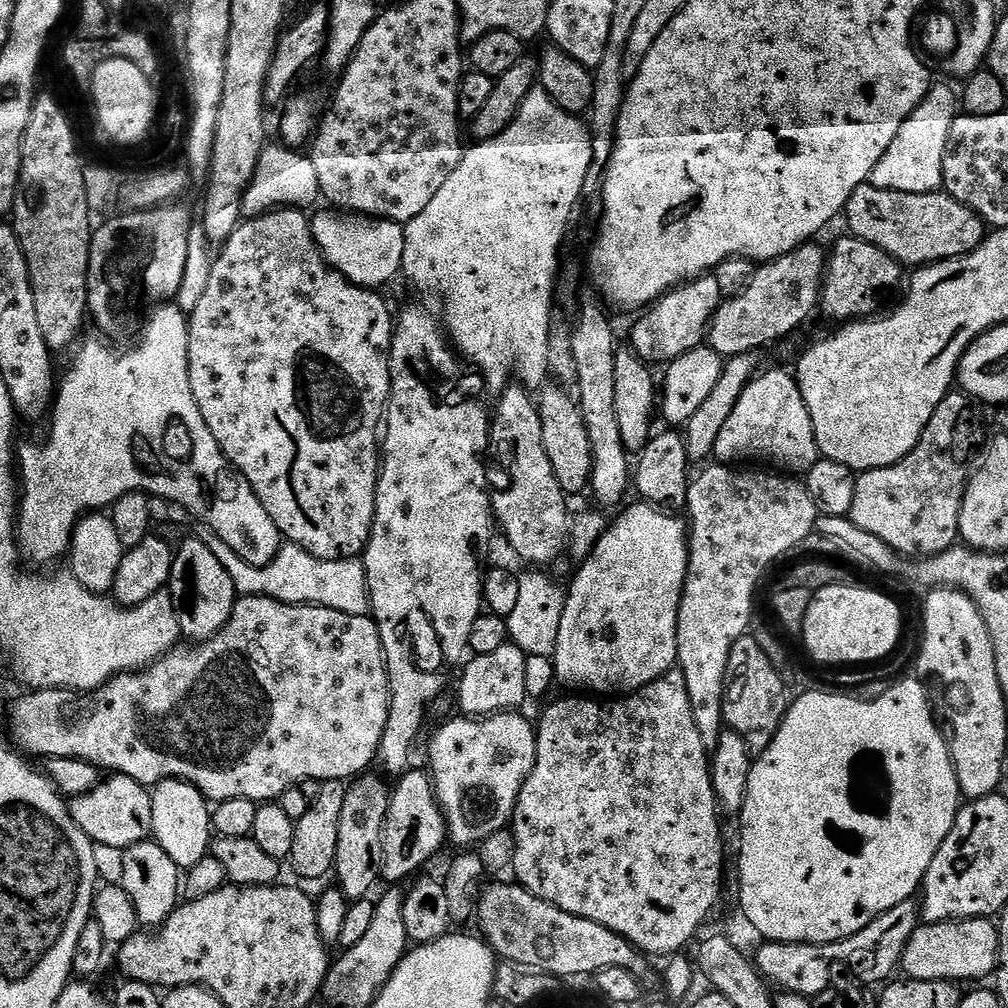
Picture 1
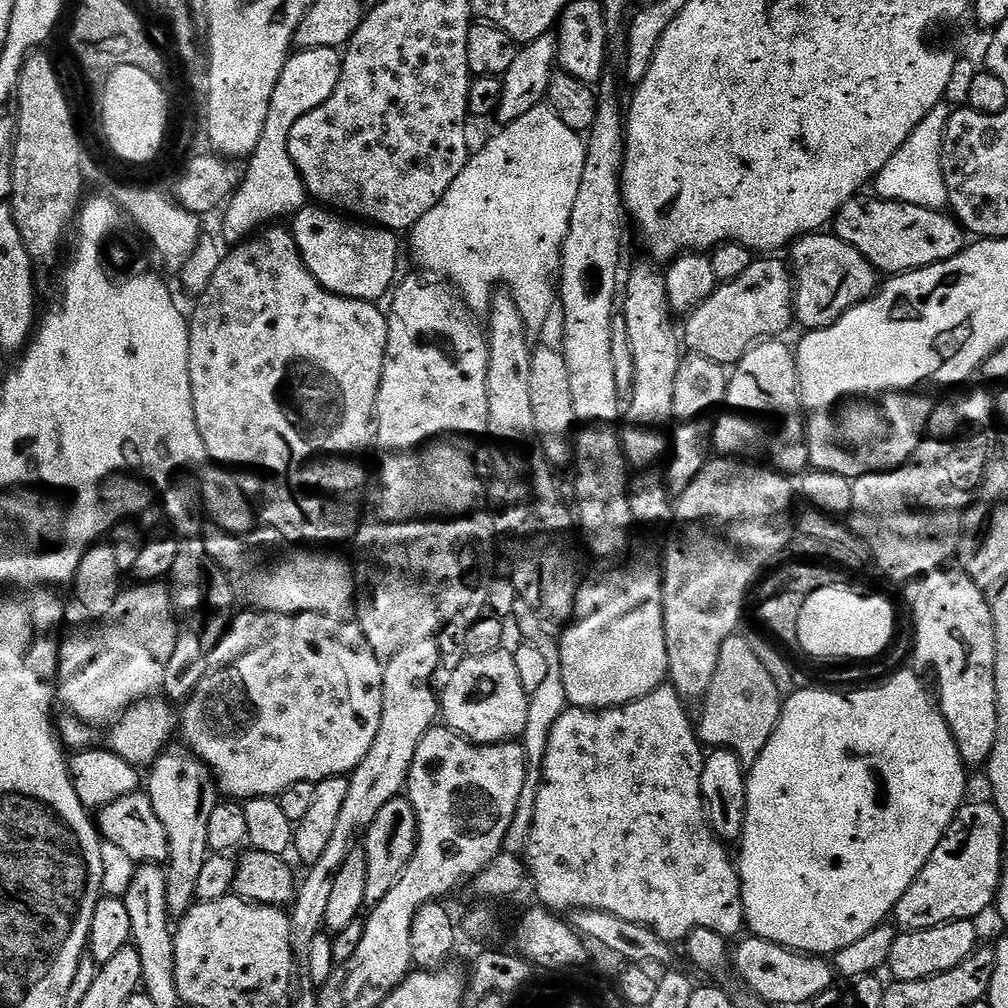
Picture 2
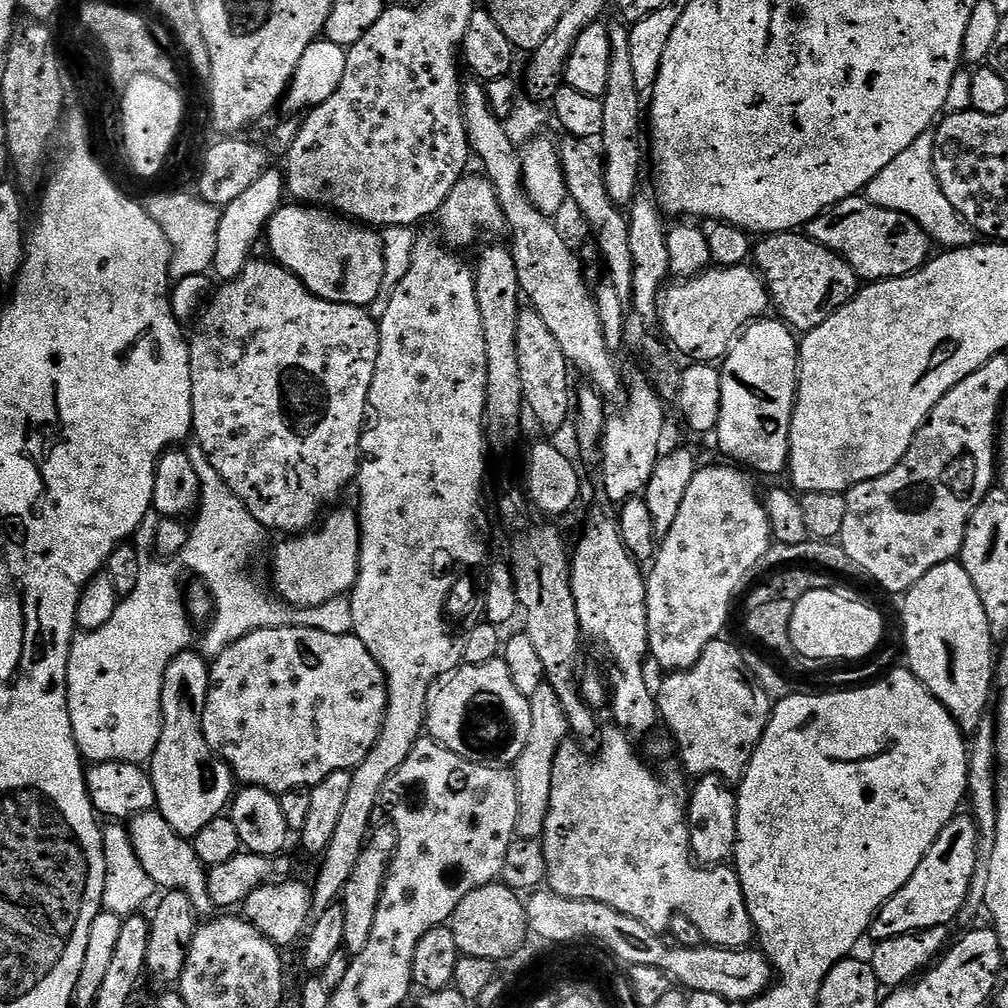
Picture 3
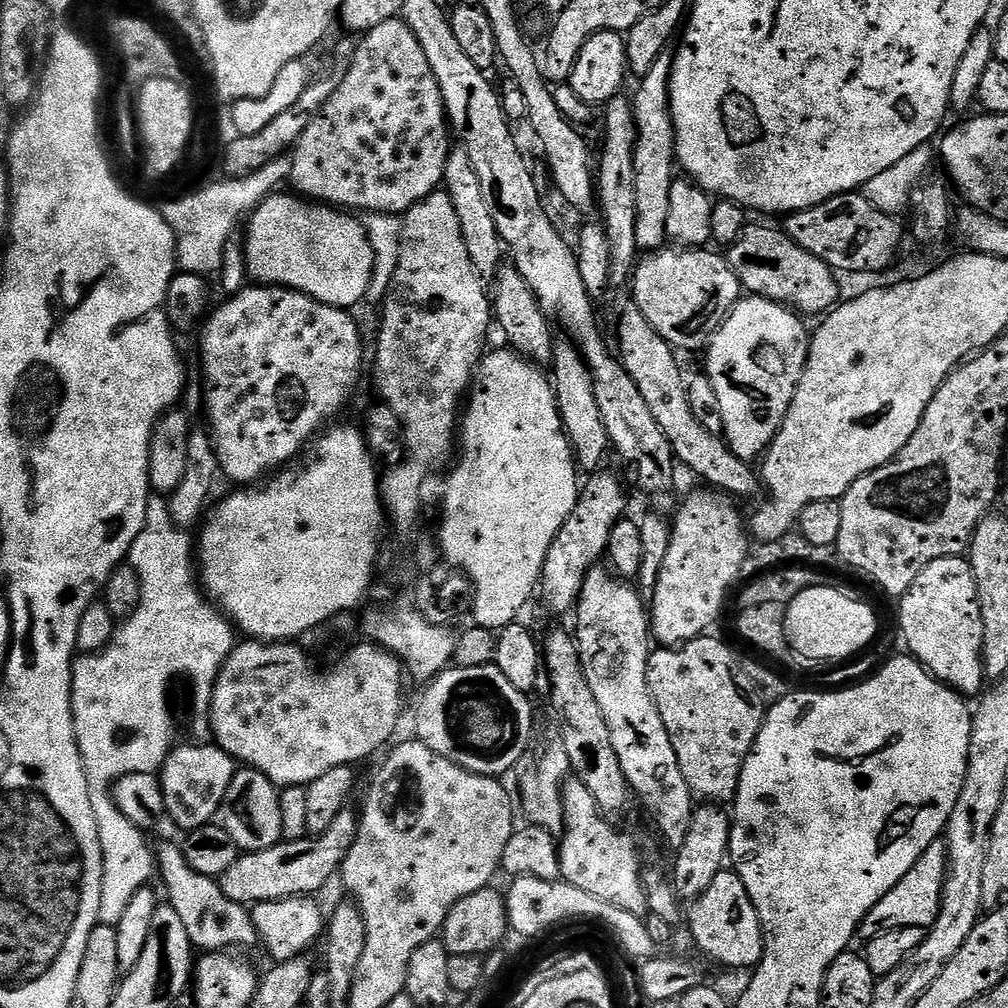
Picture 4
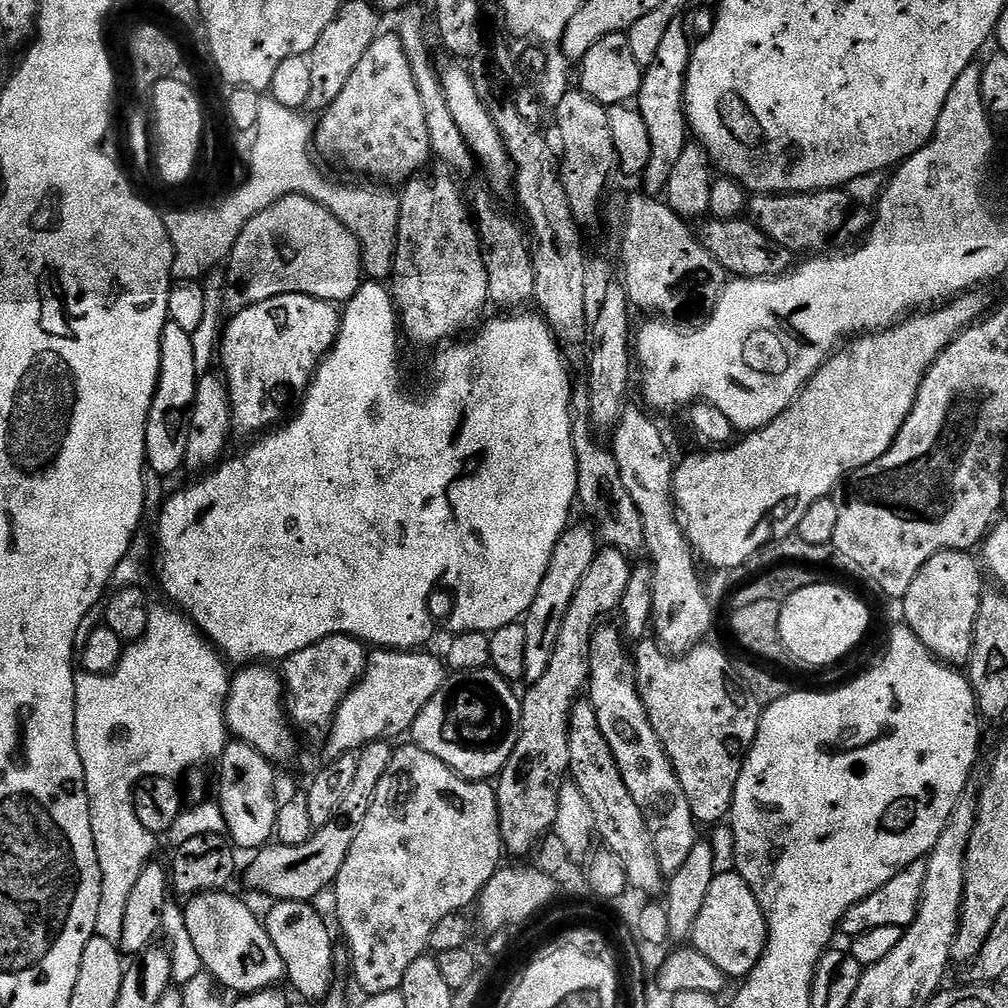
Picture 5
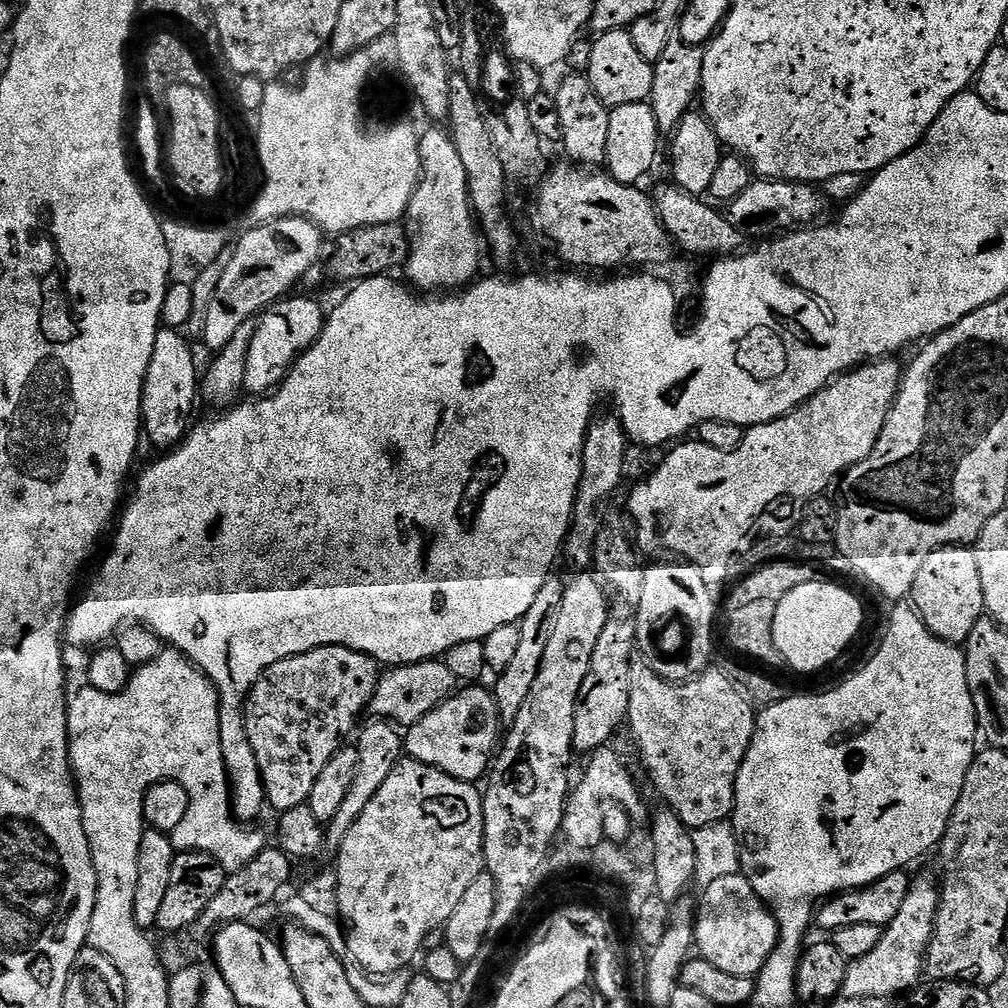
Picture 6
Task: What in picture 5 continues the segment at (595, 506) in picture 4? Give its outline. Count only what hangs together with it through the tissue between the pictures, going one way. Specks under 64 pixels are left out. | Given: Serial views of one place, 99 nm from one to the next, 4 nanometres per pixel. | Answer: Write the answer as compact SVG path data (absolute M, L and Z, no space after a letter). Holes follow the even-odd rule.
M588 526L569 527L554 546L554 554L550 554L550 562L542 578L542 586L538 586L538 594L534 594L534 602L522 620L526 630L524 680L529 685L536 684L538 678L546 674L550 658L554 658L554 646L558 642L558 630L562 630L562 618L566 618L566 610L570 610L570 602L574 602L574 594L578 594L578 586L582 586L582 578L586 578L586 570L590 570L590 562L594 562L597 551L598 537Z

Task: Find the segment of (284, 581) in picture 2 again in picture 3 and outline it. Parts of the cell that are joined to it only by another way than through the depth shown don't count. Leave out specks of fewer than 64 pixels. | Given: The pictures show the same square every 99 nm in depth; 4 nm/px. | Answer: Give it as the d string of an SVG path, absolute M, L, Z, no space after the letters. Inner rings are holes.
M195 442L187 445L186 451L194 462L194 470L200 483L200 502L195 509L196 521L191 521L188 544L182 551L182 559L188 568L197 572L212 592L213 613L207 621L208 633L204 636L205 657L215 658L230 647L238 638L250 634L259 628L269 626L298 626L326 630L328 634L349 634L354 626L352 602L348 598L335 598L314 604L311 607L297 607L285 602L279 595L263 588L248 573L248 563L252 560L256 548L264 544L265 529L250 514L250 510L222 482L222 474L210 466L202 446Z

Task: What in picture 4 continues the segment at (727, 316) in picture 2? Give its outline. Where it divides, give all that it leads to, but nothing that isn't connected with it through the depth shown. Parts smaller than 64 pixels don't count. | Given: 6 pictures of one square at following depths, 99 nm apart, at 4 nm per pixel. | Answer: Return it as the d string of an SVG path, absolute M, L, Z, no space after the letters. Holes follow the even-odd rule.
M700 246L688 250L692 252L667 248L645 255L648 257L637 263L630 284L634 304L674 349L696 352L701 347L701 351L741 299L742 285L721 253L719 256L716 252L703 252L705 249Z

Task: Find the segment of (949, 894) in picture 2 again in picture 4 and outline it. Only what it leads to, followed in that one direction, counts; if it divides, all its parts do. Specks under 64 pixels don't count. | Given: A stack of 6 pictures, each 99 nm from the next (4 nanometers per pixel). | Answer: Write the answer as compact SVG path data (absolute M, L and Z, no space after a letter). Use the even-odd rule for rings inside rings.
M943 839L936 840L914 862L914 866L906 876L888 894L882 894L876 905L865 917L863 927L869 928L869 933L889 932L895 928L932 927L940 913L940 896L944 893L944 880L948 877L948 849Z

